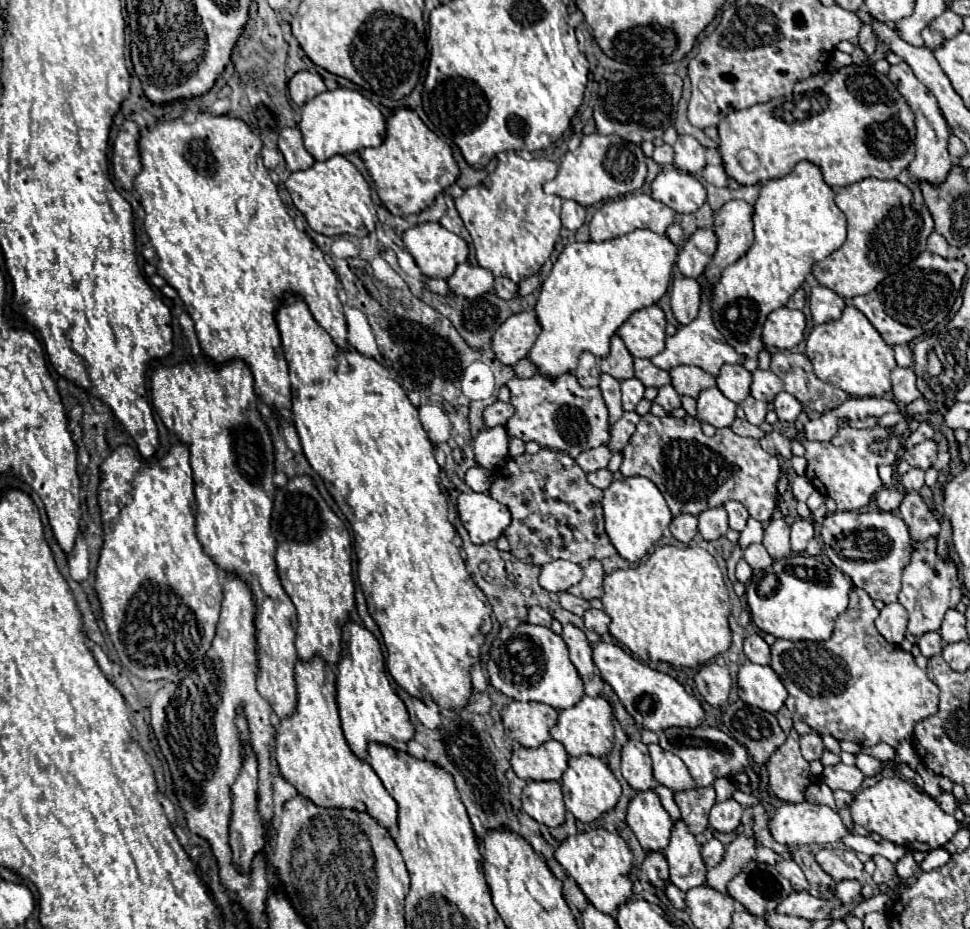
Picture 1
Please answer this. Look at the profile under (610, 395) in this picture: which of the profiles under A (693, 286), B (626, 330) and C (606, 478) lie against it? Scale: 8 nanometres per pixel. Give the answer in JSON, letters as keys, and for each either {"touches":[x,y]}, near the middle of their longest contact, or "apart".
{"A":"apart","B":"apart","C":"apart"}

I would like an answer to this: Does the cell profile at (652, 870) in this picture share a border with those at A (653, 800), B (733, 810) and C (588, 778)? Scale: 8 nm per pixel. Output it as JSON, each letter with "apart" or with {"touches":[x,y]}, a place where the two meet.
{"A":{"touches":[655,850]},"B":"apart","C":"apart"}

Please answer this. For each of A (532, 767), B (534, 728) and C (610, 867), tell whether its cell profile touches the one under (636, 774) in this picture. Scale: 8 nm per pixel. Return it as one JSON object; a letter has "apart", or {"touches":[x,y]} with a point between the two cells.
{"A":"apart","B":"apart","C":"apart"}

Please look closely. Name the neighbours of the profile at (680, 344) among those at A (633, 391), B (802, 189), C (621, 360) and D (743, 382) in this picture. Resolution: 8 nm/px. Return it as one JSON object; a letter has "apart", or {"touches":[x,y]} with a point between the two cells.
{"A":"apart","B":{"touches":[722,334]},"C":"apart","D":{"touches":[727,363]}}

